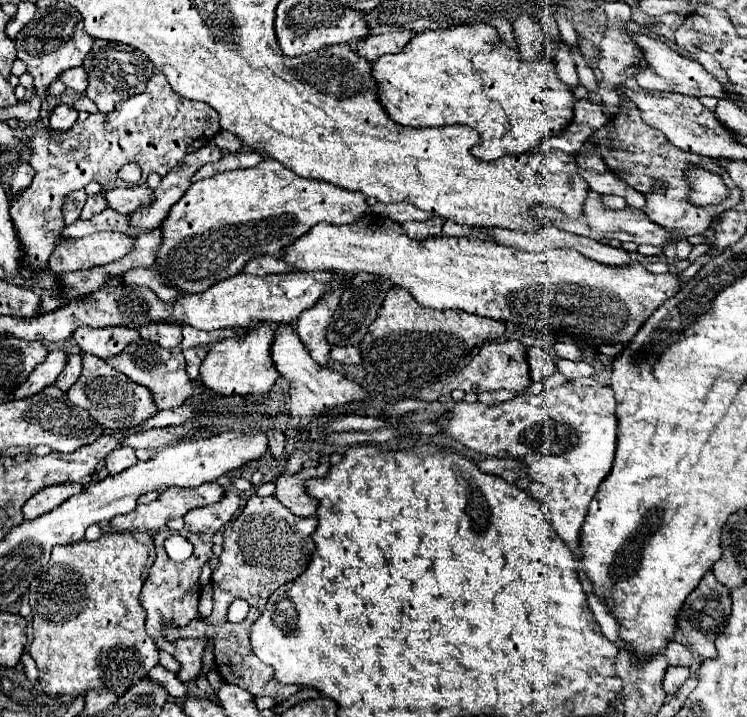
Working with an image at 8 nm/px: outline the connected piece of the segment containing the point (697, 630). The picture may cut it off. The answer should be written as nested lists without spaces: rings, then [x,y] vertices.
[[[708,572],[700,584],[694,588],[694,592],[686,598],[686,604],[682,606],[678,614],[678,626],[682,634],[686,636],[688,644],[702,656],[702,658],[714,658],[716,656],[716,646],[714,640],[716,636],[726,628],[730,618],[730,590],[724,588],[724,584],[718,584],[712,572]]]

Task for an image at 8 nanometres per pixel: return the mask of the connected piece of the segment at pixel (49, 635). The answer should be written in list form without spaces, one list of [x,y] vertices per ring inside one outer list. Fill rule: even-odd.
[[[144,530],[108,532],[94,542],[82,540],[70,546],[54,546],[48,564],[32,580],[28,594],[34,618],[30,654],[38,666],[40,686],[46,694],[76,698],[104,686],[120,696],[158,664],[158,648],[144,630],[146,610],[140,604],[140,590],[154,558],[152,536]]]

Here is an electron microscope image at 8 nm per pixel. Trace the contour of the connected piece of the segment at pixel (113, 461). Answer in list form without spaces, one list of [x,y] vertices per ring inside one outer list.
[[[116,448],[114,452],[110,452],[106,456],[106,468],[108,468],[108,474],[118,474],[126,468],[130,468],[132,464],[136,464],[136,454],[134,454],[134,448]]]

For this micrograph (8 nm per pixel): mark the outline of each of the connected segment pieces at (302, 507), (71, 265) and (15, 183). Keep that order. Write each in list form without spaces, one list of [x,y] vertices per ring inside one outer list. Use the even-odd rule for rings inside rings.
[[[302,472],[296,474],[282,474],[276,478],[276,494],[274,494],[290,512],[296,516],[314,516],[318,502],[312,500],[304,490],[304,476]]]
[[[96,232],[78,240],[58,244],[48,260],[48,266],[58,274],[104,266],[126,256],[134,248],[134,244],[136,238],[126,236],[124,232]]]
[[[20,160],[14,168],[14,180],[12,180],[12,194],[18,194],[22,192],[30,182],[32,182],[32,176],[34,176],[34,168],[30,164],[26,164],[24,160]]]

